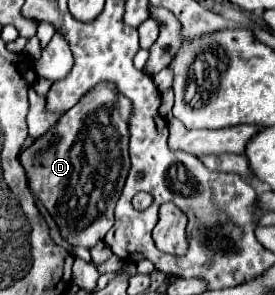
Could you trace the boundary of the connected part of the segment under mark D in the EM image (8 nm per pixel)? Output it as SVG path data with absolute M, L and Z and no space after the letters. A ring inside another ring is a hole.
M101 83L95 89L91 89L75 107L63 113L57 125L53 125L53 129L49 129L47 135L33 139L33 143L19 153L19 161L27 173L27 183L31 193L47 207L47 211L59 225L63 239L71 245L81 245L91 249L113 227L113 209L131 167L127 151L131 109L131 101L117 93L113 85Z

